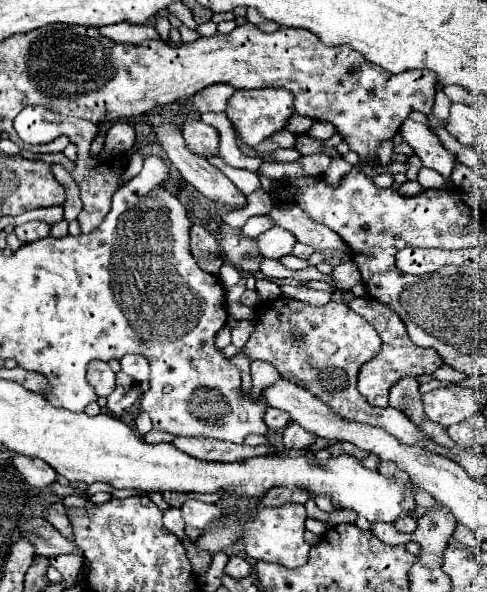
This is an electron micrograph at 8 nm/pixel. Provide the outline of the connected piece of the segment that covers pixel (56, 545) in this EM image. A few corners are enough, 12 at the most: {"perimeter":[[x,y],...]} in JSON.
{"perimeter":[[32,517],[22,531],[38,555],[80,551],[48,521]]}

